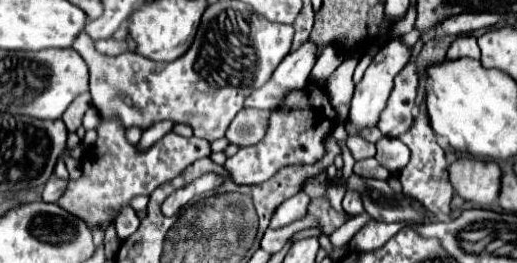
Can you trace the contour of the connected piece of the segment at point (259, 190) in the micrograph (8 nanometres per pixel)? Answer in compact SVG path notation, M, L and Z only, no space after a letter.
M330 135L326 139L326 155L324 155L322 161L318 161L316 165L290 165L290 167L284 167L272 179L256 185L256 213L260 217L258 237L262 237L262 233L266 231L274 209L282 201L286 201L288 197L302 191L302 187L308 179L312 179L318 173L326 171L334 163L336 155L342 155L342 149L340 149L338 141Z

